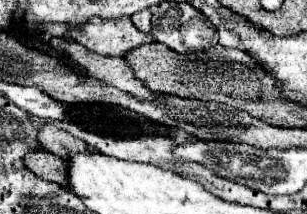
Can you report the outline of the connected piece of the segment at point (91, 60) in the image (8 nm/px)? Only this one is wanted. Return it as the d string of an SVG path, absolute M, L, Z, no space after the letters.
M70 40L64 48L64 52L90 76L96 80L102 80L102 84L110 84L122 92L134 94L138 100L154 100L154 96L160 96L158 92L146 88L142 80L138 80L130 68L130 64L124 58L106 58L98 56L96 52L90 52L82 44L76 44Z

